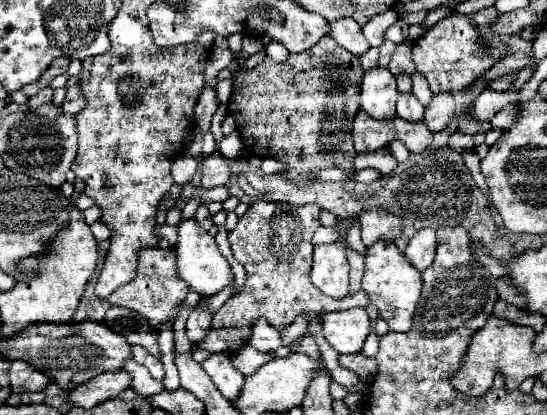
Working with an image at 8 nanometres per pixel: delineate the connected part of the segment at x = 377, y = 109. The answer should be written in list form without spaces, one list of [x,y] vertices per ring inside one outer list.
[[[388,67],[368,69],[362,77],[362,109],[374,119],[390,119],[396,115],[396,79]]]

